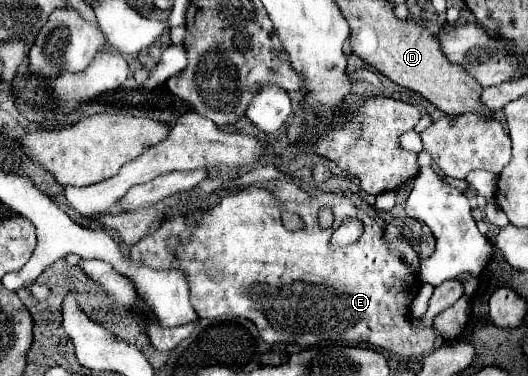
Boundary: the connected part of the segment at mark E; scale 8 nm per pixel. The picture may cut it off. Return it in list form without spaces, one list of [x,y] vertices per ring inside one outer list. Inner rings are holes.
[[[247,187],[237,195],[223,197],[213,209],[201,213],[201,223],[191,237],[187,237],[175,253],[167,247],[169,235],[181,235],[185,231],[185,219],[173,217],[161,223],[161,227],[143,237],[139,243],[131,247],[129,257],[141,261],[153,269],[159,267],[179,267],[189,277],[193,309],[199,317],[219,317],[219,315],[235,315],[253,321],[259,329],[259,335],[265,343],[295,343],[301,347],[311,347],[315,341],[337,339],[337,341],[363,341],[375,347],[383,347],[391,353],[411,357],[411,355],[425,355],[433,351],[433,327],[417,329],[419,319],[411,317],[411,303],[419,293],[419,281],[415,271],[397,257],[387,241],[381,241],[381,225],[371,219],[367,213],[357,209],[343,193],[321,193],[311,201],[285,203],[285,209],[299,215],[305,223],[303,229],[289,231],[281,223],[281,209],[283,203],[275,201],[267,189],[261,187]],[[323,203],[331,203],[335,219],[357,217],[363,221],[365,231],[353,245],[345,245],[339,249],[331,247],[331,235],[337,227],[331,225],[327,229],[319,227],[317,211]]]

